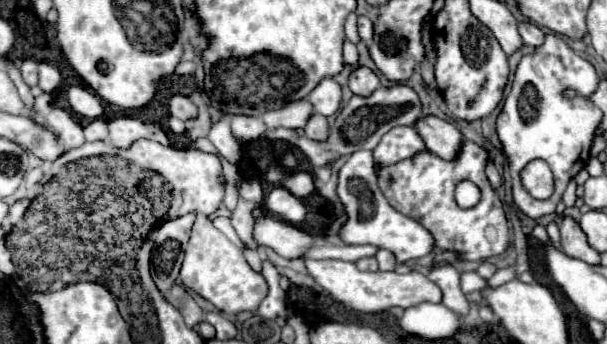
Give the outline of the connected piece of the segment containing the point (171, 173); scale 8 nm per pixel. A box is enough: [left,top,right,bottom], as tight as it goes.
[119,139,225,217]

